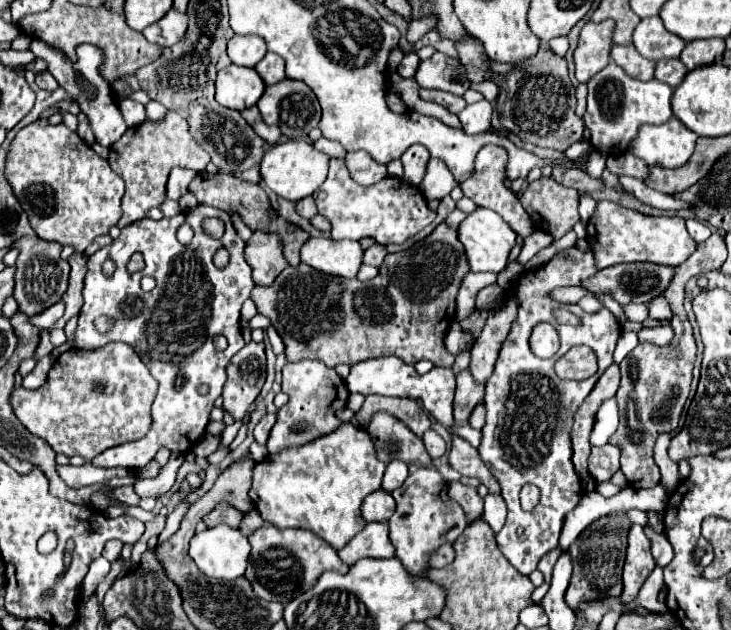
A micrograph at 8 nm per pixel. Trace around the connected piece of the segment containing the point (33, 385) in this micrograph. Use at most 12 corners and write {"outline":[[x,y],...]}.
{"outline":[[53,357],[39,359],[35,369],[23,377],[25,389],[37,389],[47,379]]}

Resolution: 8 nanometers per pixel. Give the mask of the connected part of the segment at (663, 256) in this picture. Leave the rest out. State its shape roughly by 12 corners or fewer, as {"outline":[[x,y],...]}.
{"outline":[[599,201],[587,225],[597,267],[681,265],[683,217]]}

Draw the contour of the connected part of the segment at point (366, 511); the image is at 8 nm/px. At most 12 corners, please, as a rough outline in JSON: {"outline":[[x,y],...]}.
{"outline":[[379,489],[363,499],[367,523],[385,523],[395,513],[391,493]]}

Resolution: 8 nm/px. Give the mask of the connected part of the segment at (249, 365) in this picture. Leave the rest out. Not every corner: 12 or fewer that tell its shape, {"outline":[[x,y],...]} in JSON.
{"outline":[[265,345],[227,365],[225,411],[241,421],[265,383]]}

